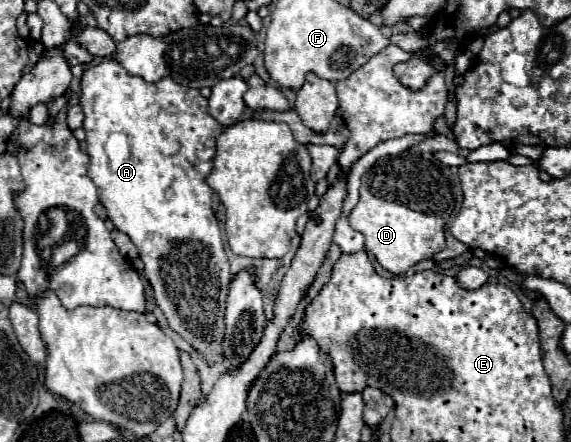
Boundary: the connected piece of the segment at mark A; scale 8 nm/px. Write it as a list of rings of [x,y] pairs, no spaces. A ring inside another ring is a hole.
[[[104,59],[92,67],[88,67],[82,73],[82,81],[80,81],[80,107],[84,111],[84,123],[82,127],[86,129],[86,151],[90,155],[90,167],[88,167],[88,175],[92,177],[92,181],[98,187],[100,193],[100,203],[104,205],[108,217],[114,221],[116,229],[120,229],[122,233],[126,233],[132,243],[136,245],[140,259],[144,261],[144,273],[154,289],[154,299],[156,305],[162,309],[162,313],[168,319],[170,329],[174,329],[178,335],[182,335],[186,341],[190,341],[208,363],[214,363],[218,359],[224,359],[220,349],[222,349],[222,339],[224,339],[224,309],[226,309],[226,295],[228,295],[228,285],[230,285],[230,271],[228,271],[228,257],[224,253],[222,247],[222,235],[220,235],[220,227],[218,221],[212,213],[212,189],[206,183],[206,175],[212,169],[212,157],[216,153],[216,137],[222,133],[222,125],[208,113],[208,99],[202,97],[196,89],[184,87],[174,83],[170,77],[160,79],[158,83],[148,83],[142,77],[134,77],[128,75],[126,69],[116,63],[114,59]]]

